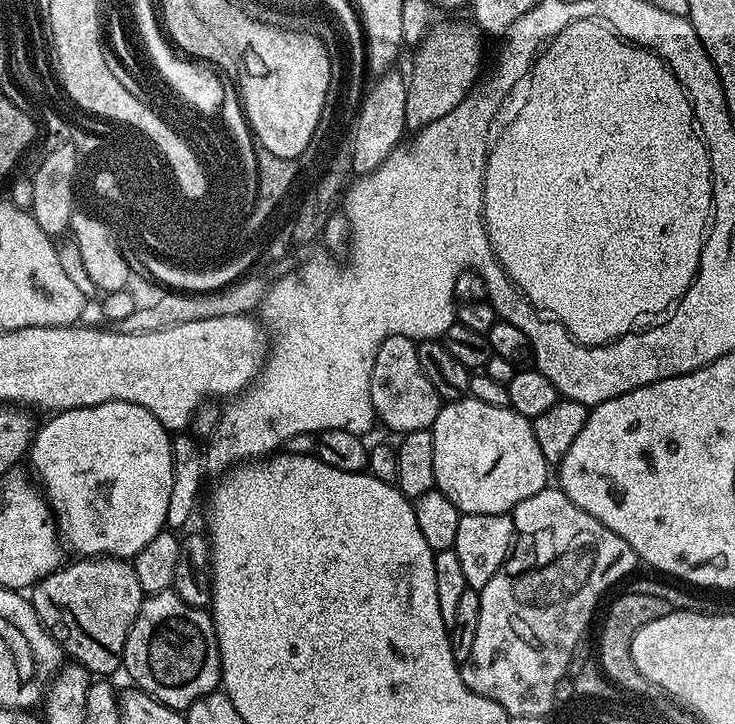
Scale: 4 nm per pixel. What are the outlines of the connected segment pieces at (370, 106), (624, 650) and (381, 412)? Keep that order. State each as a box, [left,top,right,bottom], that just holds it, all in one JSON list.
[[351,70,408,174],[598,579,697,698],[370,336,442,434]]

